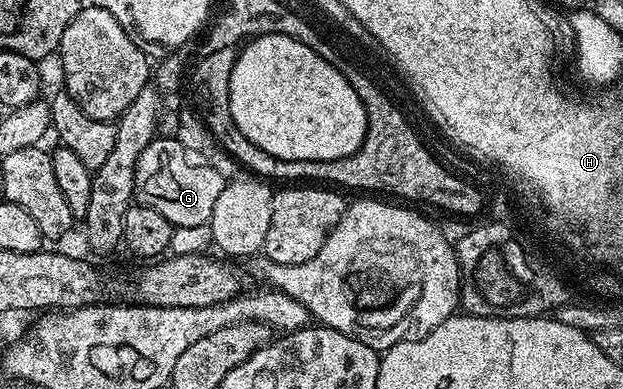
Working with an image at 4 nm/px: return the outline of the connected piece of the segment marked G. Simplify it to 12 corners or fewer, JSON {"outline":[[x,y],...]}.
{"outline":[[159,135],[137,159],[134,200],[173,227],[210,222],[220,173]]}

